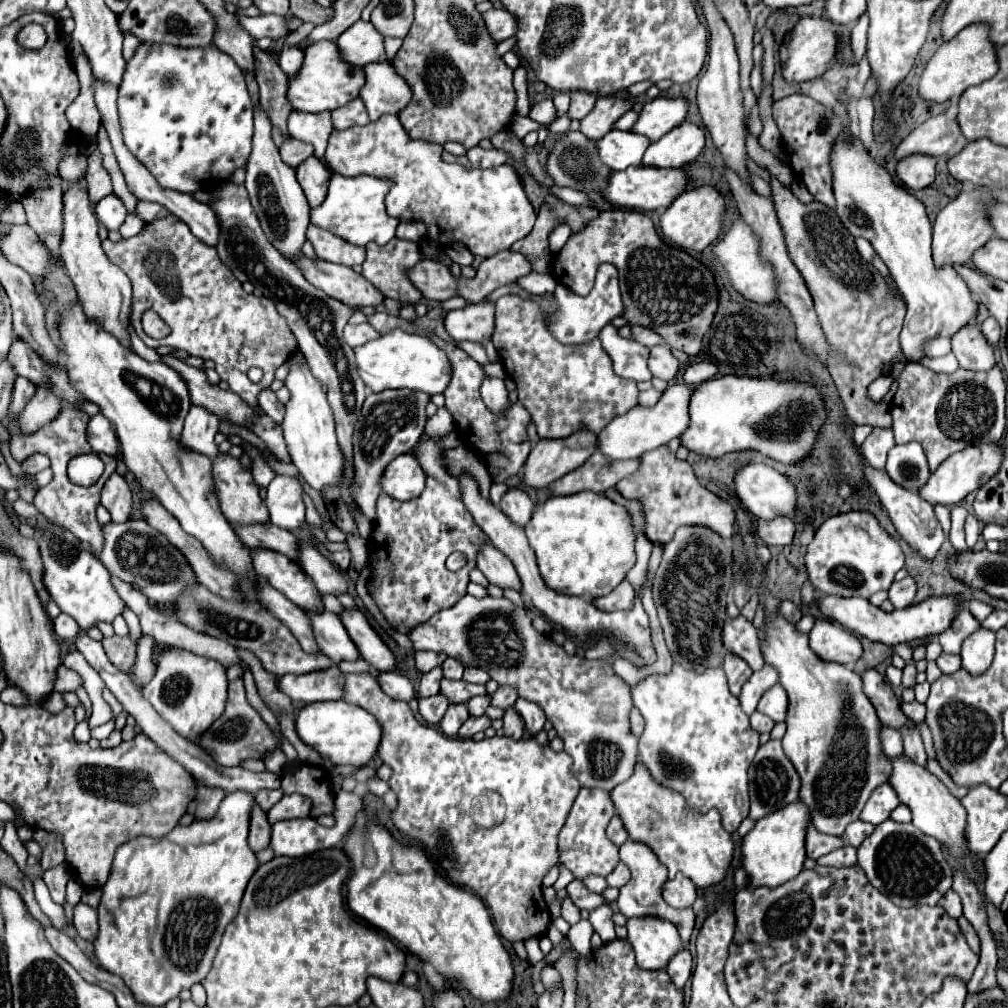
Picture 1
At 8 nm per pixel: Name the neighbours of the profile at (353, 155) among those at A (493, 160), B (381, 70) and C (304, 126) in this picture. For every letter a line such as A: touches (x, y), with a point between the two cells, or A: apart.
A: touches (488, 168)
B: touches (384, 115)
C: touches (327, 144)

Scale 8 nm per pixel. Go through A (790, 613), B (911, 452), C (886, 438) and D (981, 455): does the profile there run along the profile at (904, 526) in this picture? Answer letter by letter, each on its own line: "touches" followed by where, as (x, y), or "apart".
A: apart
B: touches (898, 484)
C: touches (872, 467)
D: touches (924, 499)

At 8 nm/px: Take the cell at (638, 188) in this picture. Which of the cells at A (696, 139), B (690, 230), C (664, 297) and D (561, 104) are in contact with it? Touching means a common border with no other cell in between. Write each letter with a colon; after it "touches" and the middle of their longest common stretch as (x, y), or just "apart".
A: touches (663, 168)
B: touches (677, 196)
C: touches (634, 209)
D: apart

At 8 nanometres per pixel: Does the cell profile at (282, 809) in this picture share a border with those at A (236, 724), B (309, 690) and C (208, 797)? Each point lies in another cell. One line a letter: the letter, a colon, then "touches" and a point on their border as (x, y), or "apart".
A: apart
B: apart
C: apart

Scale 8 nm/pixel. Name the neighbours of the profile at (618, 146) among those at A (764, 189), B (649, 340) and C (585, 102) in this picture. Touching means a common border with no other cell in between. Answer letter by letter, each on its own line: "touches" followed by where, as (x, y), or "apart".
A: apart
B: apart
C: apart

